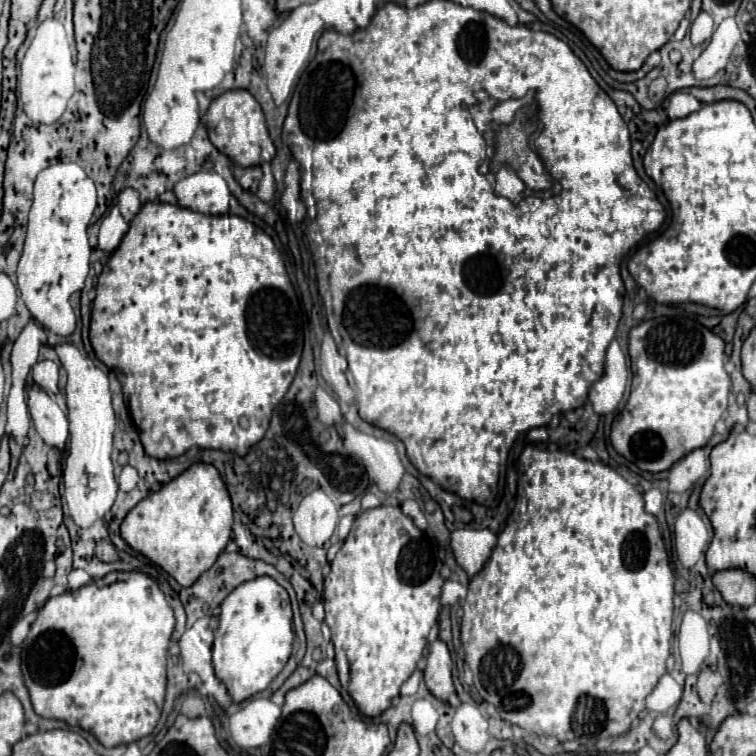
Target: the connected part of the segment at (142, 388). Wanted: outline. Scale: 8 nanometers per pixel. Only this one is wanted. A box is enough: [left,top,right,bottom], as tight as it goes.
[89,202,303,458]

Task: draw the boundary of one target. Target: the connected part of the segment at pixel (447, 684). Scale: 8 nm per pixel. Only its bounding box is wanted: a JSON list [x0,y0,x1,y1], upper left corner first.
[425,640,455,702]

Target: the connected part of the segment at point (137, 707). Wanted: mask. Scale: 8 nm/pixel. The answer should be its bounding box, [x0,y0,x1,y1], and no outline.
[21,572,173,748]

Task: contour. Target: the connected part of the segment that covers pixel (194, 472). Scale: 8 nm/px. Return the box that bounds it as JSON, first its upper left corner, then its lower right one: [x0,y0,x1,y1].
[123,464,233,586]

